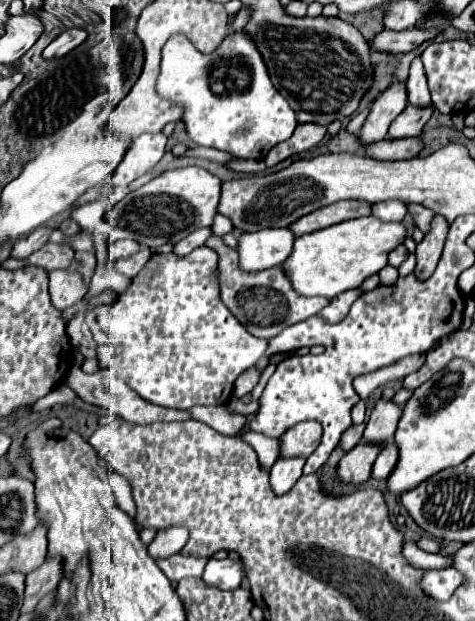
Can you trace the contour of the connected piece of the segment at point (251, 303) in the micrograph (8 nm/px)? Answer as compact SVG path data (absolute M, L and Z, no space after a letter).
M210 236L206 240L206 246L216 248L220 254L220 296L222 302L230 308L230 312L236 316L236 320L258 338L274 338L278 336L286 326L302 322L314 314L318 314L326 306L326 298L322 296L300 296L288 278L284 276L282 268L270 268L268 272L240 272L238 268L238 256L236 250L222 244L218 236Z

